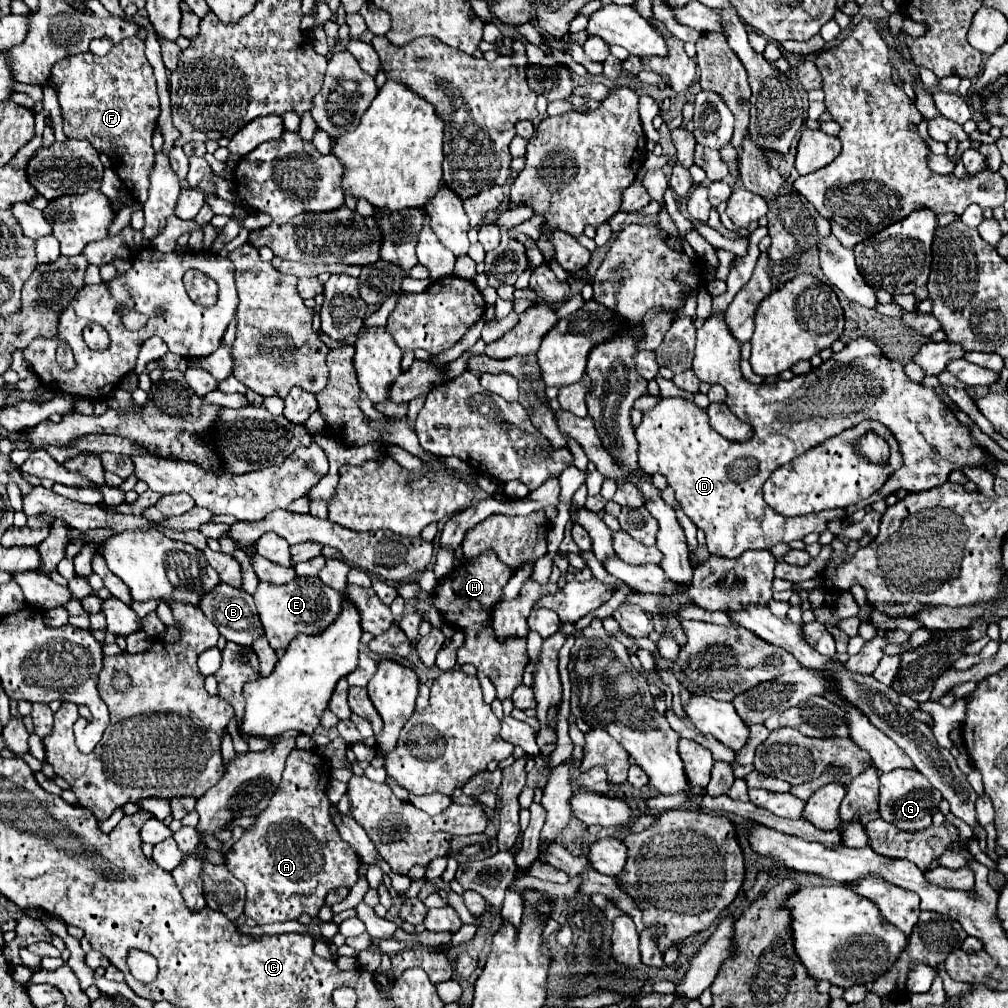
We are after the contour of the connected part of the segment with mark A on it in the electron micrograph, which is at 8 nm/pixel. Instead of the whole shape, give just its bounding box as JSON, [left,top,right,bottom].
[225,750,361,924]

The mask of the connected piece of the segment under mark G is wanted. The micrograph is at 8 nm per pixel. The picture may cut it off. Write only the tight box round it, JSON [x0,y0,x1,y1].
[879,770,941,830]

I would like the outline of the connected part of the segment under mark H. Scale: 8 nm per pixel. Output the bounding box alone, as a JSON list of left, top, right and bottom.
[417,554,529,700]

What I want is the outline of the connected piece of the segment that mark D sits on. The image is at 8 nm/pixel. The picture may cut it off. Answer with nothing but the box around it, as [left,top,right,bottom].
[635,314,999,558]

